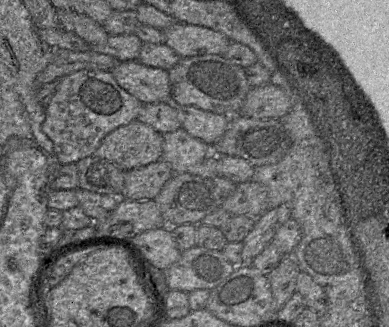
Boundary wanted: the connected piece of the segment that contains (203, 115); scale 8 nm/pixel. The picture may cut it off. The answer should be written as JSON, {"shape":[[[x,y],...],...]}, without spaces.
{"shape":[[[176,106],[178,119],[185,131],[207,145],[213,145],[225,133],[230,117],[194,106]]]}

